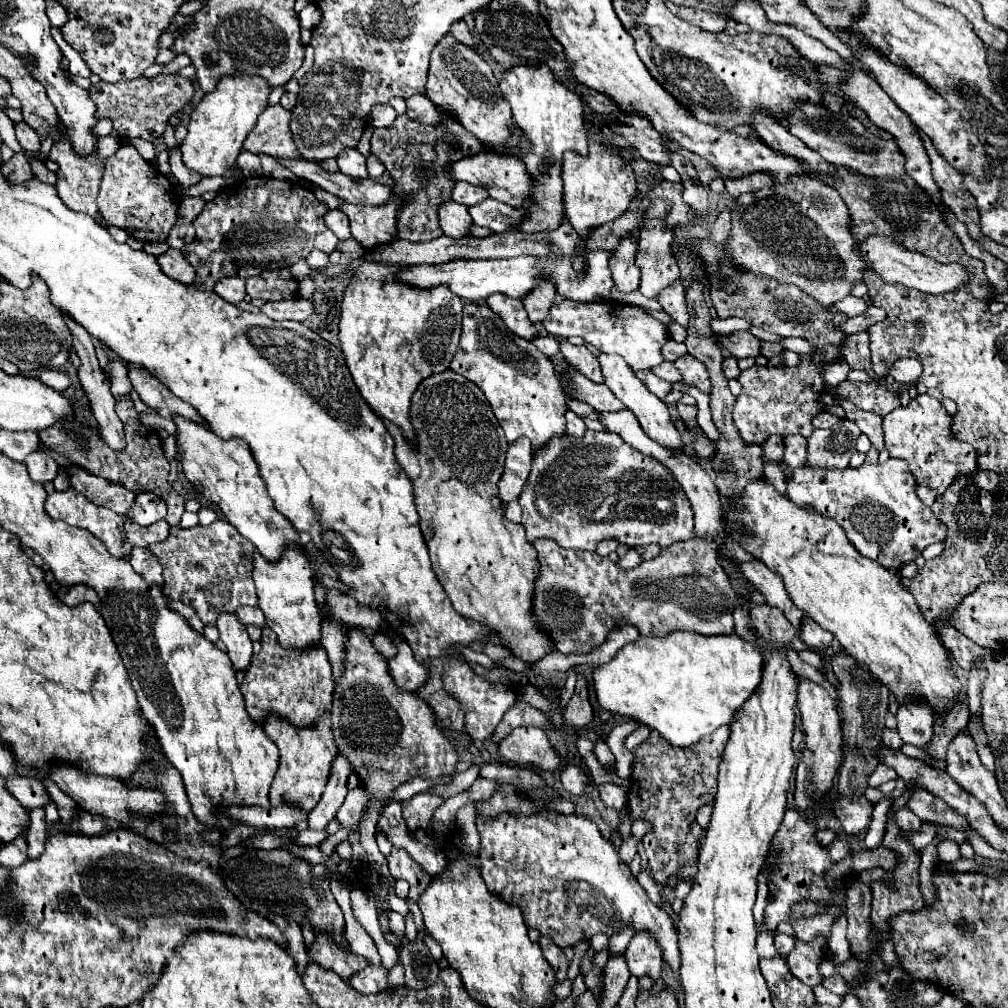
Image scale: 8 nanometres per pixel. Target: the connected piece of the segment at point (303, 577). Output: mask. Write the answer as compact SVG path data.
M289 545L277 563L271 563L261 553L255 553L253 565L253 581L257 585L259 607L265 615L265 623L277 633L279 645L283 649L323 647L321 617L313 597L313 571L303 551L299 551L295 545Z

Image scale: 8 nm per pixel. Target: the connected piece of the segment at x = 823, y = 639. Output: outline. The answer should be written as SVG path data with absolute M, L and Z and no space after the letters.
M805 617L803 619L803 627L799 631L799 637L803 639L803 643L809 647L809 649L815 649L815 651L823 651L831 645L833 641L833 635L825 629L821 629L813 619Z

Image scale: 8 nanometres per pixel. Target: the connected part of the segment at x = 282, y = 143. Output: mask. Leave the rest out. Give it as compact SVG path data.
M281 105L267 107L261 113L261 119L257 119L243 147L249 149L251 153L267 153L275 159L281 159L281 157L301 159L289 131L289 119L291 119L291 113Z

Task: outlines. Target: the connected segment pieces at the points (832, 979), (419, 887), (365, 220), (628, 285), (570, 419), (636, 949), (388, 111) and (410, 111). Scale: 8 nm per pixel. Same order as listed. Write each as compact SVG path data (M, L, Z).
M830 976L824 979L822 985L837 995L844 995L848 992L846 981L841 976Z
M395 847L391 851L391 855L387 855L387 863L389 863L389 873L395 879L405 879L409 883L407 899L417 903L421 891L425 891L425 887L429 885L429 875L421 869L419 863L415 863L409 857L407 851L401 851L401 849L395 849Z
M391 195L385 207L353 207L353 203L345 201L339 205L339 209L349 217L353 239L365 249L373 249L397 237L397 207L401 207L397 195Z
M625 235L619 239L619 245L613 249L613 281L619 291L629 293L639 287L641 271L637 271L635 265L637 255L637 239L633 235Z
M567 411L567 435L573 435L573 437L581 437L585 433L585 423L581 417L577 417L573 411Z
M639 931L631 937L631 943L625 951L625 959L633 975L651 975L653 979L659 979L659 973L663 969L661 947L657 947L657 943L653 943L653 937L645 935L645 931Z
M377 105L371 111L371 125L373 127L391 127L395 117L397 117L397 113L391 105Z
M413 95L407 99L407 117L421 125L439 125L439 107L427 95Z

